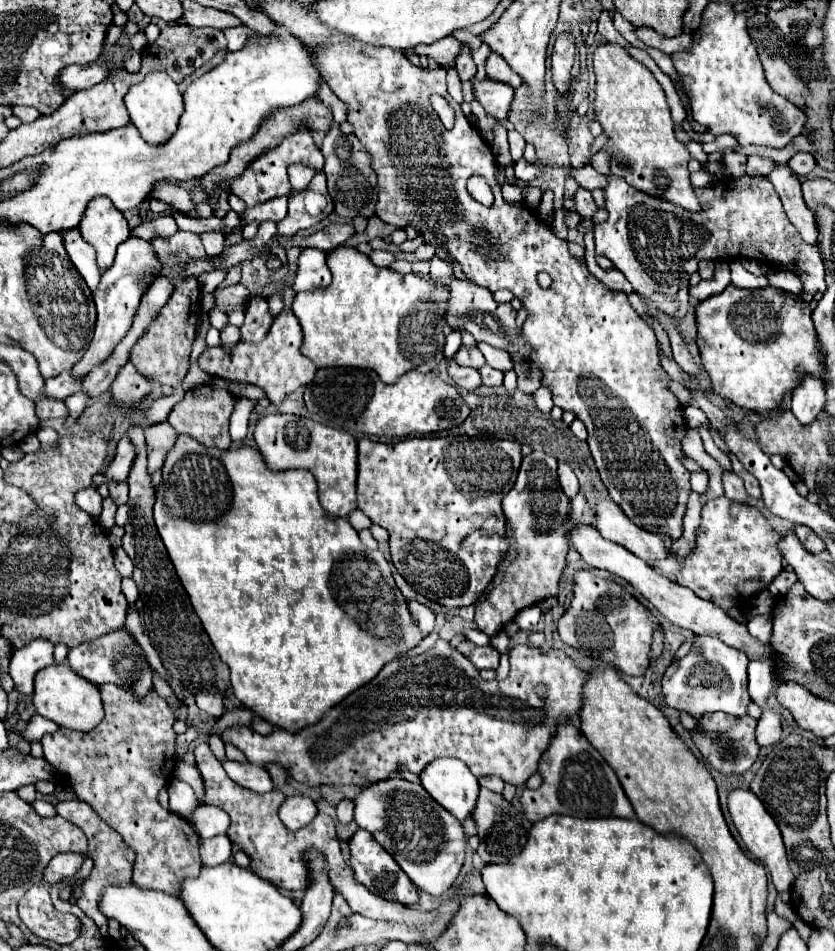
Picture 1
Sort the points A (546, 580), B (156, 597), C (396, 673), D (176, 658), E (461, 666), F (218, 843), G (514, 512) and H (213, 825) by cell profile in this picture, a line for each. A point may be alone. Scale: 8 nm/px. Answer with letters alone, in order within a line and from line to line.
A G
B D
C E
F
H

